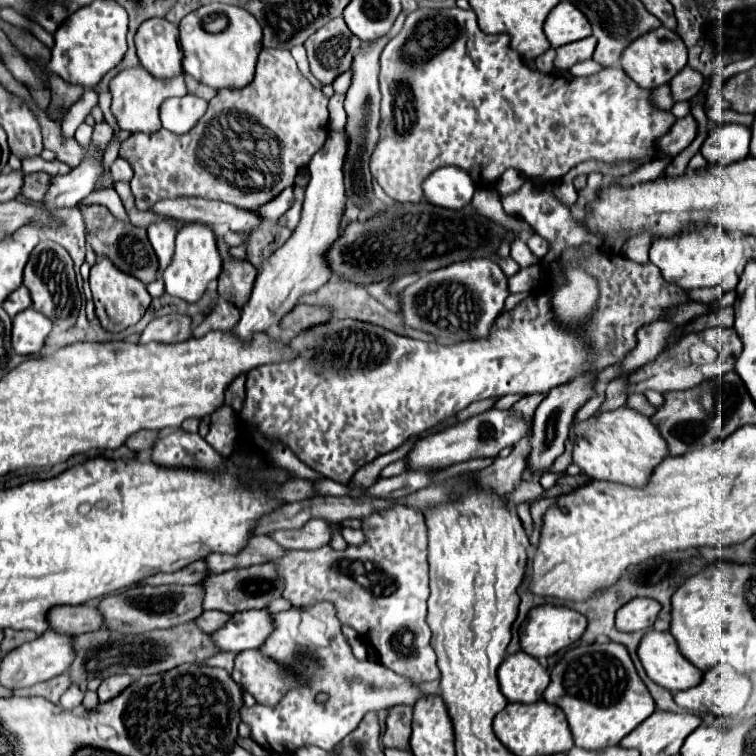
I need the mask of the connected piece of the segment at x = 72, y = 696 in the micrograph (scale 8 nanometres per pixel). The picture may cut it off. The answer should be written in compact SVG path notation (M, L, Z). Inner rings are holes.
M70 685L70 689L60 697L60 705L64 709L74 709L82 703L82 697L84 697L84 693L76 685Z

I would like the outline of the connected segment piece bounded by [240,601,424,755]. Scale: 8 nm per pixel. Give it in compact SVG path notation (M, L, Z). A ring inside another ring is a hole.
M330 601L276 613L274 631L264 645L260 645L260 651L264 657L292 671L298 681L298 687L288 689L274 707L260 703L242 707L240 719L250 727L250 739L272 753L294 753L306 745L332 751L336 743L358 727L366 713L388 709L398 703L414 707L416 701L424 697L418 685L408 681L408 677L400 677L390 669L384 669L380 663L358 661L352 655L348 639L344 637L342 625L336 617L336 609ZM318 691L330 695L324 705L314 699Z

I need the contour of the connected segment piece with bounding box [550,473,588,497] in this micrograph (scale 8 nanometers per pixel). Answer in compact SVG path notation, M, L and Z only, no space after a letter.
M564 473L558 481L556 481L556 485L550 489L550 495L554 495L554 497L558 497L558 495L564 495L564 493L570 493L570 491L574 491L576 487L580 487L580 485L584 485L584 483L588 483L588 477L586 475L576 475L576 477L572 477L572 475L568 475L568 473Z

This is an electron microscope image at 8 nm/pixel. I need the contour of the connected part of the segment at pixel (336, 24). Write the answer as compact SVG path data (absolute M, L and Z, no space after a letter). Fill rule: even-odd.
M342 17L332 19L328 25L310 35L304 43L308 51L310 71L318 81L330 85L338 75L346 73L352 67L354 53L362 41L356 41Z

